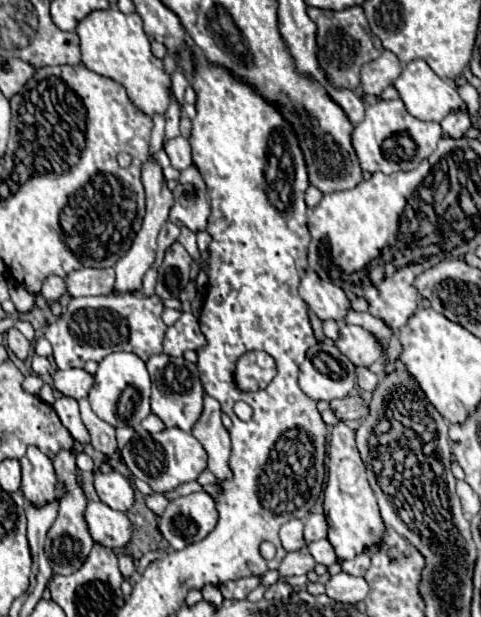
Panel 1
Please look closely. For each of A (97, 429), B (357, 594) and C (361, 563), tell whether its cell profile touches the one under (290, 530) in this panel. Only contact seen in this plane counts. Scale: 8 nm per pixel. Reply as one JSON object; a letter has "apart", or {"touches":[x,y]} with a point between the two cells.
{"A":"apart","B":"apart","C":"apart"}

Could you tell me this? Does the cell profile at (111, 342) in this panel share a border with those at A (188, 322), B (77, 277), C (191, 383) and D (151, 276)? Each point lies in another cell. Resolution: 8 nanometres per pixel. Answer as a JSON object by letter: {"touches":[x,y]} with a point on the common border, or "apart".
{"A":{"touches":[163,339]},"B":{"touches":[93,295]},"C":{"touches":[153,355]},"D":{"touches":[147,295]}}

